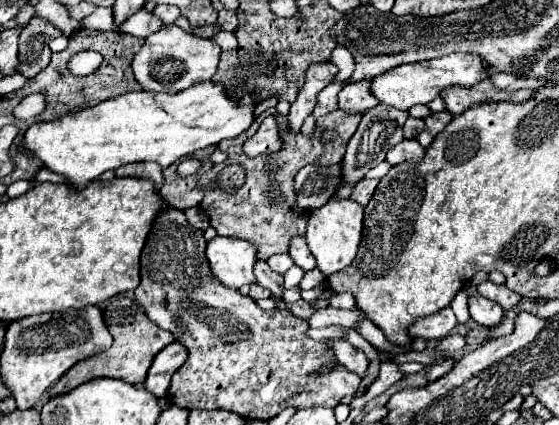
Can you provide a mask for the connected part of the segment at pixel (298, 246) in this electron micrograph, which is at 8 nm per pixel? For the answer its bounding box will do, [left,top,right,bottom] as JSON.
[289,237,317,273]

